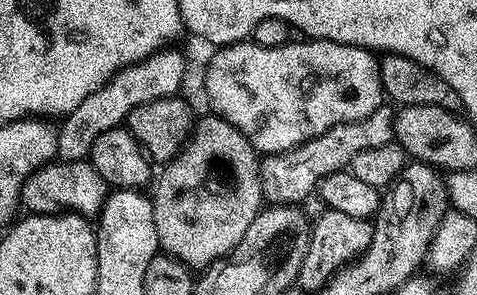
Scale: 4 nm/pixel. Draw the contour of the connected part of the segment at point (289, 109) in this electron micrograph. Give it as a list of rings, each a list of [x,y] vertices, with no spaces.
[[[246,39],[218,48],[214,53],[217,54],[205,69],[205,93],[213,104],[212,112],[243,131],[245,138],[261,155],[295,149],[337,125],[371,115],[371,111],[383,103],[381,66],[368,49],[312,39],[293,39],[288,45],[279,47],[259,47]]]

